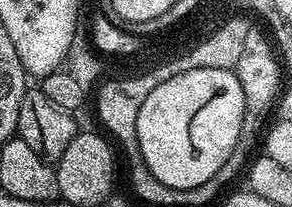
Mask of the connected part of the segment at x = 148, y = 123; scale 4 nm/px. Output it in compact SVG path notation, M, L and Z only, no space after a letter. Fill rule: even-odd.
M190 69L151 89L151 93L147 93L147 101L139 105L137 114L137 144L151 177L180 191L211 181L242 142L244 108L243 87L233 69Z

